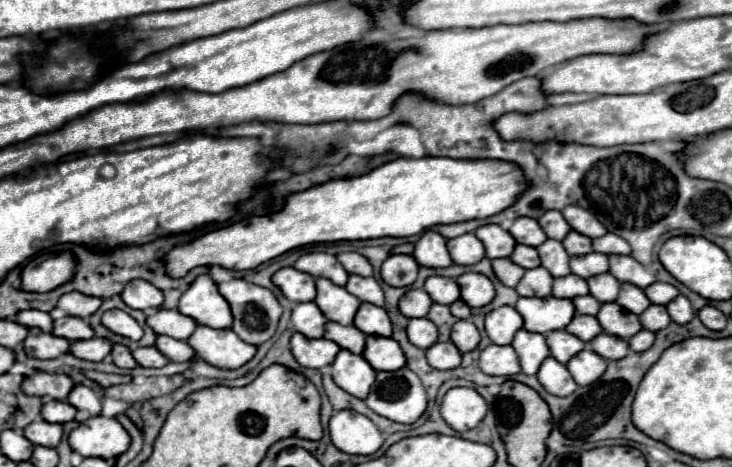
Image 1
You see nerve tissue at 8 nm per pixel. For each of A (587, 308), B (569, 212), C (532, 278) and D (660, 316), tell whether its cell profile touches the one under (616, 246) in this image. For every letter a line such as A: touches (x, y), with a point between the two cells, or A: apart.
A: apart
B: touches (599, 236)
C: apart
D: apart

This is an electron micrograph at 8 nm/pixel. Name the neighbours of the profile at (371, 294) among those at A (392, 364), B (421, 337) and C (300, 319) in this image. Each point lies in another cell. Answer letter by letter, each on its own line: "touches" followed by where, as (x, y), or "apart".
A: apart
B: apart
C: apart

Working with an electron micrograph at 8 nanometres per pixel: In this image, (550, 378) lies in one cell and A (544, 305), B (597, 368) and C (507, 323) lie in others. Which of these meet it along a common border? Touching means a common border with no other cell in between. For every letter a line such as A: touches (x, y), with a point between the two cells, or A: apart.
A: apart
B: touches (571, 375)
C: apart

